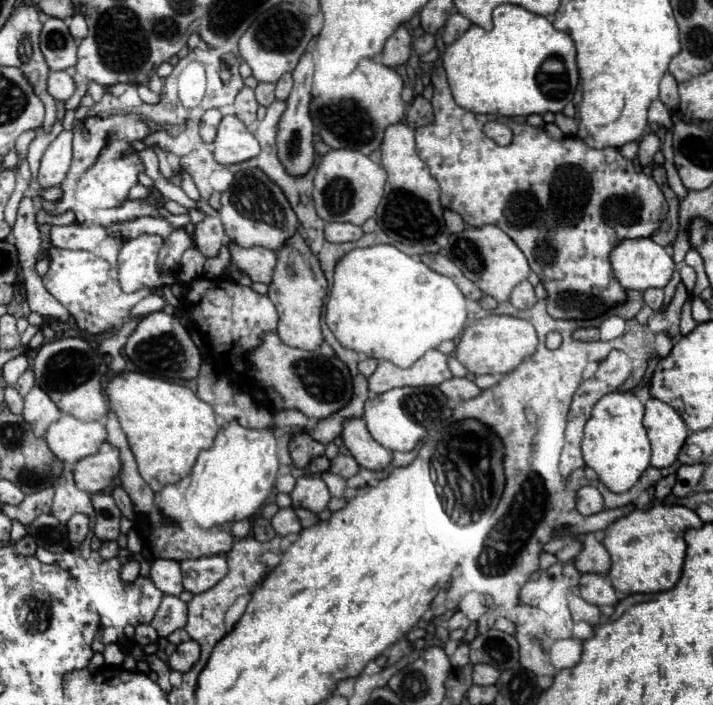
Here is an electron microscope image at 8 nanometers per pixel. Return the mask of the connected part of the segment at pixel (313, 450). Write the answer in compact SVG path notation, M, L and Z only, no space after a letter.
M297 432L295 438L289 444L289 450L291 450L293 464L297 468L305 468L311 462L311 458L321 456L325 452L325 446L319 444L319 442L315 442L315 440L311 440L307 434Z

